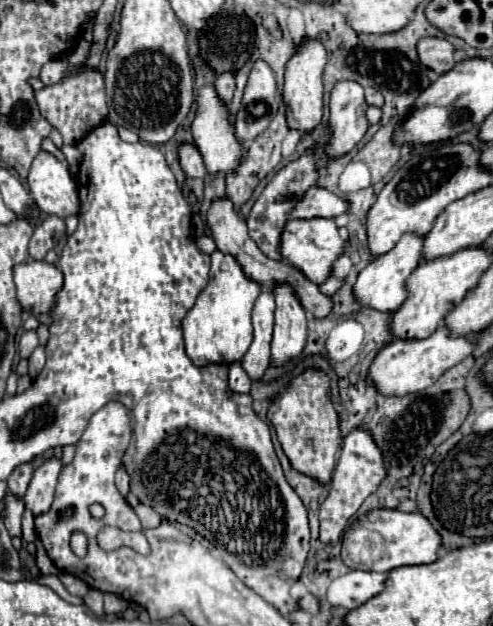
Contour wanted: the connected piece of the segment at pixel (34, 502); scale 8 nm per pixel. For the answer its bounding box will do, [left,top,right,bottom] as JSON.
[24,457,62,515]

